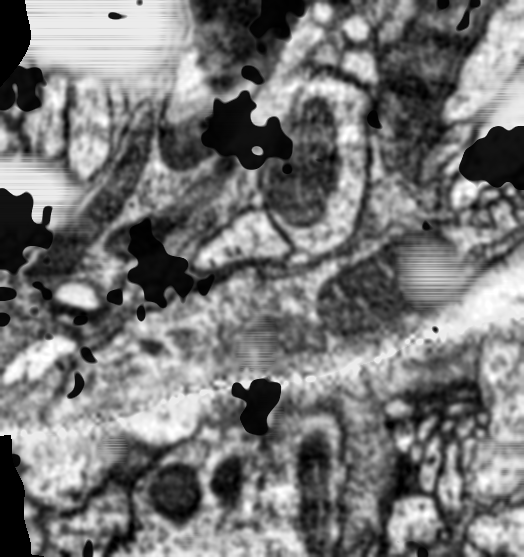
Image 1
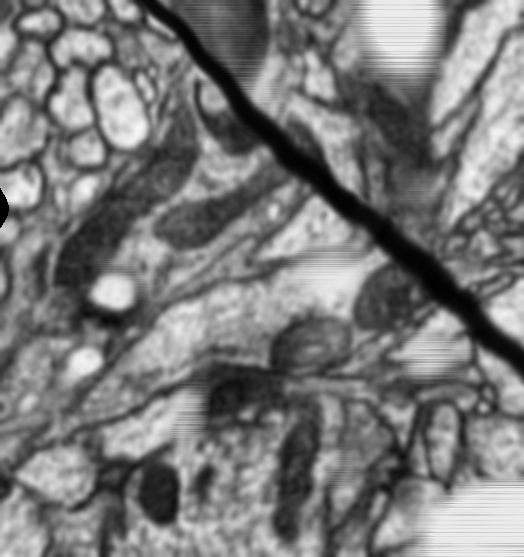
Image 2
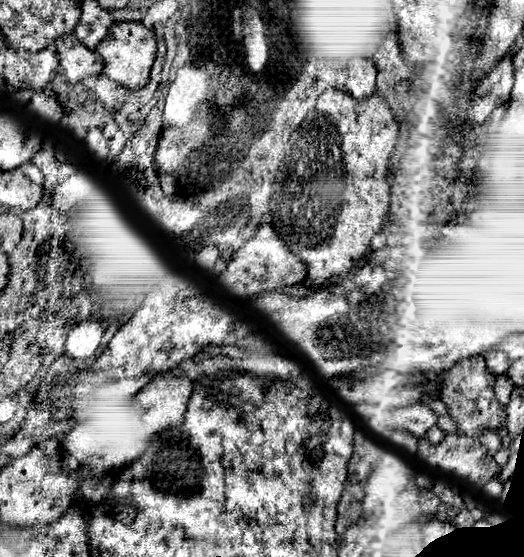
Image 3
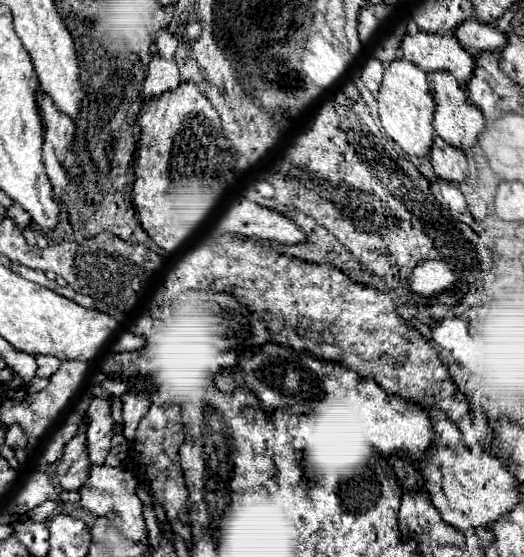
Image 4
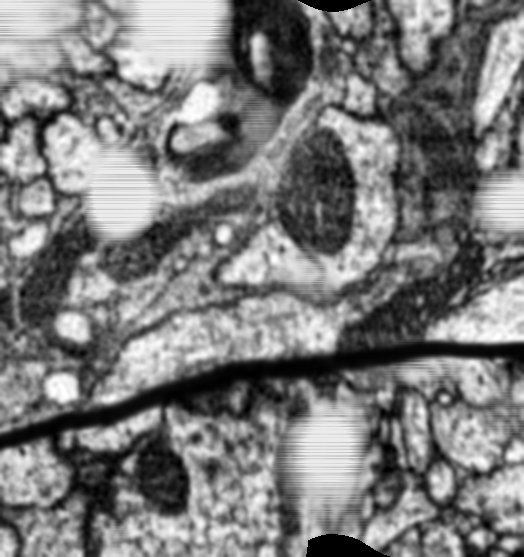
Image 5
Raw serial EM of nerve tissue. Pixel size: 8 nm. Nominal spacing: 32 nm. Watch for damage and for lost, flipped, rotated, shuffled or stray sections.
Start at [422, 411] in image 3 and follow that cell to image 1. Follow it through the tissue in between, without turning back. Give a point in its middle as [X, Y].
[465, 426]

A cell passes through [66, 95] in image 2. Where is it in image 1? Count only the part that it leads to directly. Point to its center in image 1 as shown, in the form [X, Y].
[47, 121]

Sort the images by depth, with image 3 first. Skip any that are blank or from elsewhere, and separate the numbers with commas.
3, 5, 2, 4, 1

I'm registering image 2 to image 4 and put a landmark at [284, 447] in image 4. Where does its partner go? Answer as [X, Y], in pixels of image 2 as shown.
[227, 463]

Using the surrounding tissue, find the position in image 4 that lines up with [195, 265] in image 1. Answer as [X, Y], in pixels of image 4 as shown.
[308, 240]

